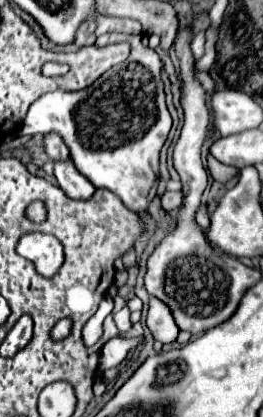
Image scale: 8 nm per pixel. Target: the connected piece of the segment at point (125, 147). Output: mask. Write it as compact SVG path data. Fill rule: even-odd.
M105 33L103 37L97 39L99 45L107 45L107 43L119 43L119 41L127 41L131 45L131 55L121 63L115 65L113 69L109 69L103 77L99 77L93 85L89 85L87 89L75 91L75 93L67 93L67 91L53 91L53 93L45 93L39 97L39 101L35 101L29 107L29 113L23 121L23 127L19 128L19 135L33 137L37 133L47 135L47 133L57 133L61 135L61 139L65 141L65 145L71 151L71 159L75 163L75 167L79 169L79 173L83 173L97 189L109 189L111 193L115 193L123 205L135 213L143 213L147 211L151 197L149 191L153 187L153 183L157 181L151 163L149 163L149 153L159 153L169 129L171 129L171 115L165 107L165 93L163 93L163 79L161 79L161 59L159 55L149 49L147 45L147 35L139 33L139 35L127 35L127 33Z

